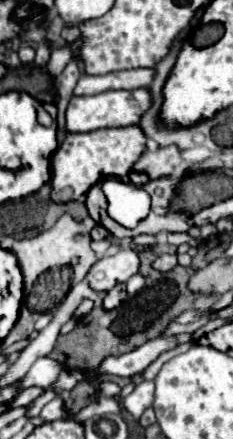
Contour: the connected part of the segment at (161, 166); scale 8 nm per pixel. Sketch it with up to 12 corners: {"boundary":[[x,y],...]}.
{"boundary":[[176,146],[144,152],[134,164],[152,180],[174,176],[182,164]]}

